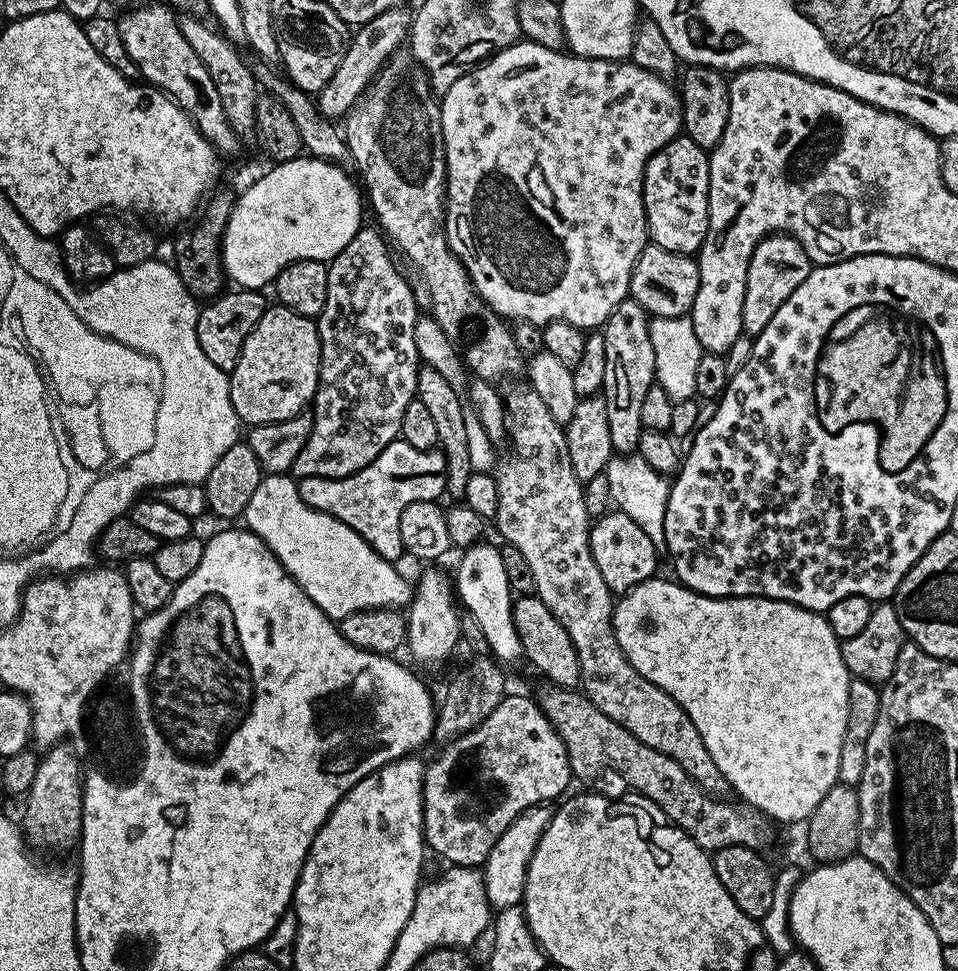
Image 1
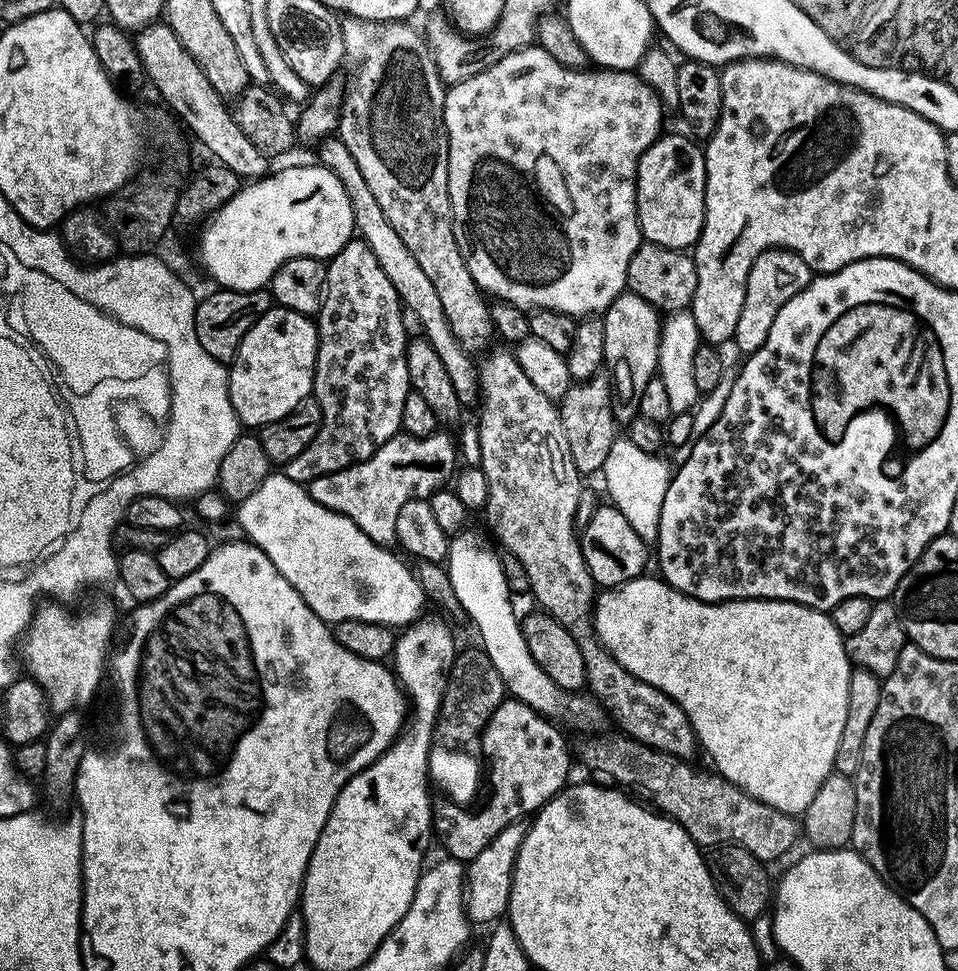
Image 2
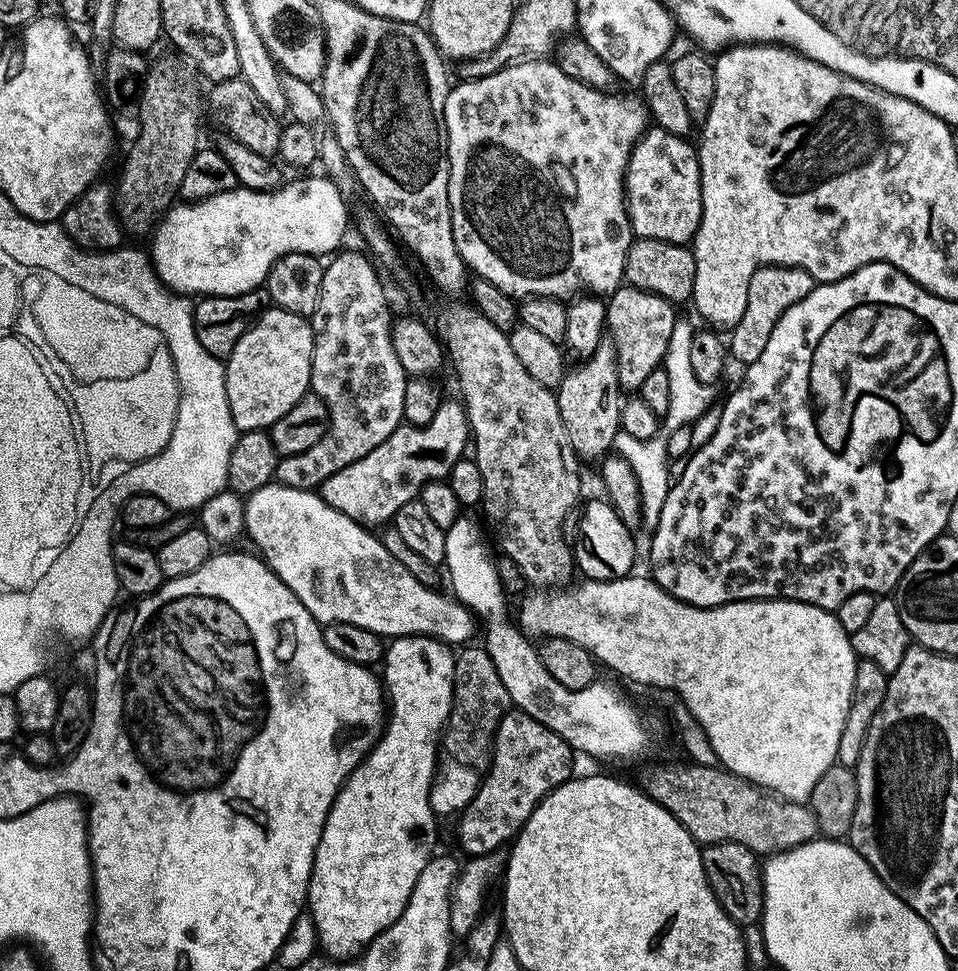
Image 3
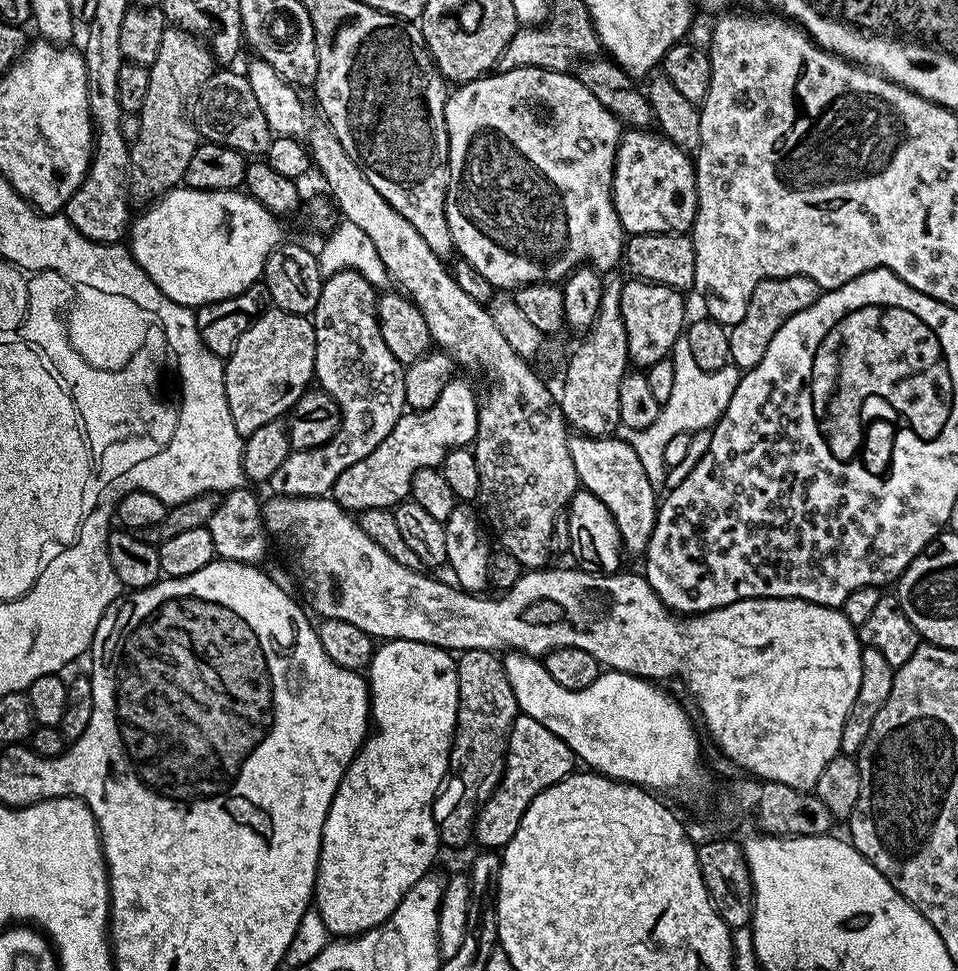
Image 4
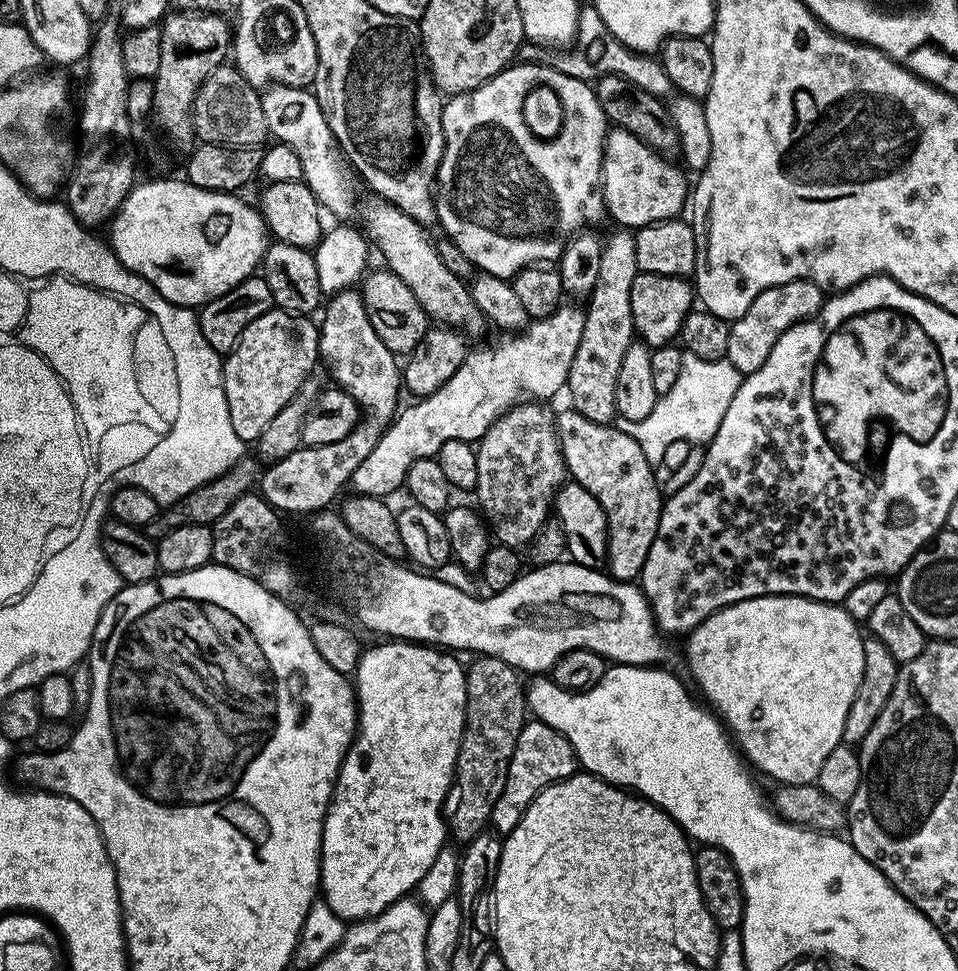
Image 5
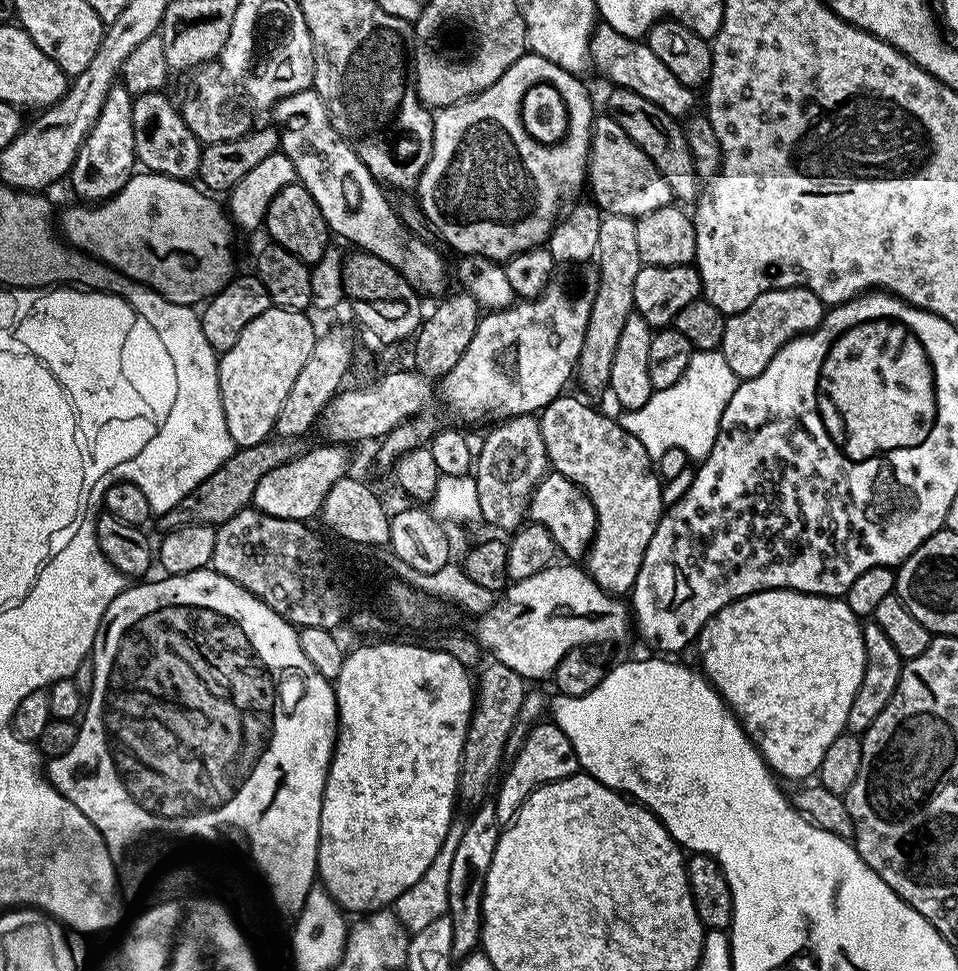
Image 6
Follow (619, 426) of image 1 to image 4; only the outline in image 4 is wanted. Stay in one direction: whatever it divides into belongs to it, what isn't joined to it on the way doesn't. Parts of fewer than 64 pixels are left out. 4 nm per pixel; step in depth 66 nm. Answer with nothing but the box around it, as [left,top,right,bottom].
[620,278,686,366]

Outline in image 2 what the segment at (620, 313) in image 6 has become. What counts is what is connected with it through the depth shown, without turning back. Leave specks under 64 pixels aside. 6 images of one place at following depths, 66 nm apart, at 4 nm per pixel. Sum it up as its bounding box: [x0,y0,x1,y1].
[558,374,618,474]

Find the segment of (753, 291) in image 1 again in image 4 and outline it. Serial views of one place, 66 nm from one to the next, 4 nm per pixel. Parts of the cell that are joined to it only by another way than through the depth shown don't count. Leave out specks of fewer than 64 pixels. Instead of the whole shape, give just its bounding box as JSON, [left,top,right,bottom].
[728,276,821,370]

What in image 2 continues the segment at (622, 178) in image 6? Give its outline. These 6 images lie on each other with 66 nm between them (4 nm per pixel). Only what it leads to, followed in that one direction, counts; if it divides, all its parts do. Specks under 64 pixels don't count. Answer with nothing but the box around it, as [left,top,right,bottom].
[636,134,706,250]

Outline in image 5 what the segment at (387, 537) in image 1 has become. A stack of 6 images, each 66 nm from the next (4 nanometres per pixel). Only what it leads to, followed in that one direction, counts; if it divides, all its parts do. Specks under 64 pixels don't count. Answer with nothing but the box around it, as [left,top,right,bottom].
[351,302,584,497]

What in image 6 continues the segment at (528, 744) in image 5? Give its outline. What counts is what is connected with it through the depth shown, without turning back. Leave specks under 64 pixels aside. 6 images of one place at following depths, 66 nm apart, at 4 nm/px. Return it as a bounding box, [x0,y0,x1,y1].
[494,722,581,826]

